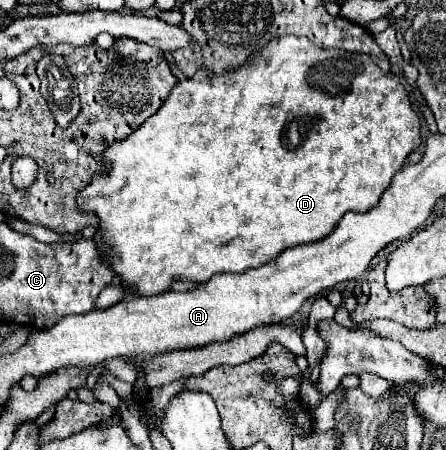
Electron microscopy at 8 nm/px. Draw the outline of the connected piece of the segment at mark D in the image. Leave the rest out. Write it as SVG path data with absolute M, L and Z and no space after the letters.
M299 36L273 38L263 48L263 54L259 54L259 62L251 62L251 66L243 66L243 70L229 70L223 74L199 70L191 80L187 78L177 82L157 114L143 122L143 126L139 126L139 130L135 130L129 138L113 142L105 148L103 158L107 166L103 174L95 174L91 184L79 192L77 204L81 212L89 212L99 218L97 238L101 258L119 276L121 286L131 290L133 296L157 296L169 292L171 284L177 280L203 284L219 272L239 272L249 270L251 266L261 266L289 246L325 238L345 212L369 212L379 204L383 190L389 188L393 176L405 164L405 158L421 144L419 130L421 118L411 108L409 94L399 78L393 74L383 74L369 56L345 52L341 48L323 50Z

